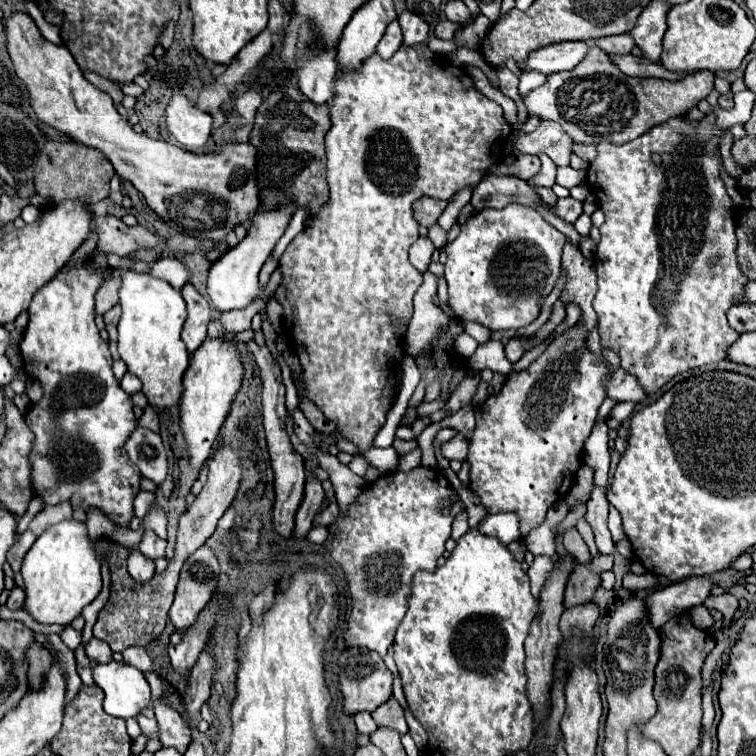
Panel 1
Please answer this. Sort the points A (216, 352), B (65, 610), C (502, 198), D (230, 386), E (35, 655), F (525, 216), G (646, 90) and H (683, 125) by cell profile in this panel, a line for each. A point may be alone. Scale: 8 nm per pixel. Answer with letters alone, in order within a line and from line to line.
A D
B
C
E
F
G
H

